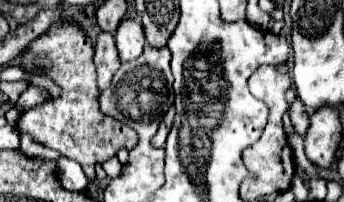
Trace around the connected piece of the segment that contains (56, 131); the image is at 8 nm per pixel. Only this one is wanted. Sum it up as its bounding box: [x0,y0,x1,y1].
[17,25,137,181]

